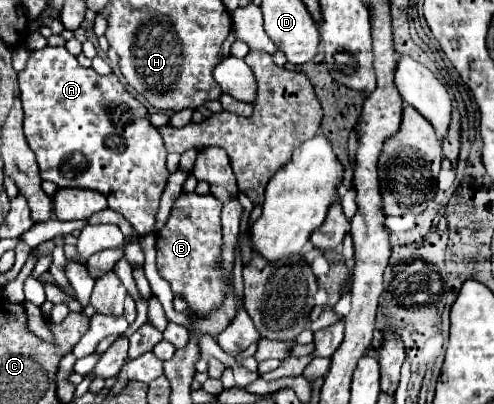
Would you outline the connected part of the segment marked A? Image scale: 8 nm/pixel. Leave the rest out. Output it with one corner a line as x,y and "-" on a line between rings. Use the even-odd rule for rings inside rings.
45,47
31,51
25,69
19,71
19,97
25,111
23,131
35,153
41,179
53,181
61,189
81,187
101,191
109,199
109,207
119,211
137,233
151,233
161,193
169,179
165,167
167,151
159,131
149,123
147,109
123,89
119,77
115,73
99,75
93,69
81,67
77,57
65,47

